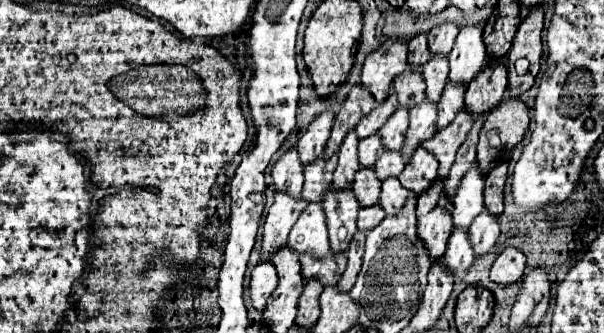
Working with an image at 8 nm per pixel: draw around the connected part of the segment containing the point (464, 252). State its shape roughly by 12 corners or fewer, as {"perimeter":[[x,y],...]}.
{"perimeter":[[455,228],[443,256],[445,266],[463,278],[473,260],[467,232]]}

